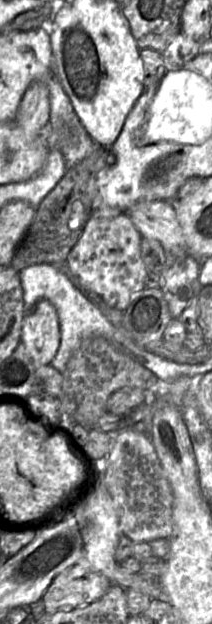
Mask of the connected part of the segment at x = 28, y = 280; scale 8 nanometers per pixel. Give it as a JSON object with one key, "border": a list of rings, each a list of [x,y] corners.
{"border":[[[35,264],[22,269],[19,272],[19,277],[23,289],[23,299],[26,309],[31,308],[35,305],[36,302],[42,299],[49,300],[56,308],[61,337],[58,351],[50,364],[61,373],[66,370],[67,364],[75,350],[79,347],[81,342],[88,337],[105,337],[107,340],[119,344],[128,353],[131,353],[131,351],[139,351],[141,348],[144,348],[139,346],[129,336],[128,333],[121,331],[119,328],[116,328],[101,312],[101,310],[72,283],[68,276],[60,269],[60,267],[51,264]]]}

